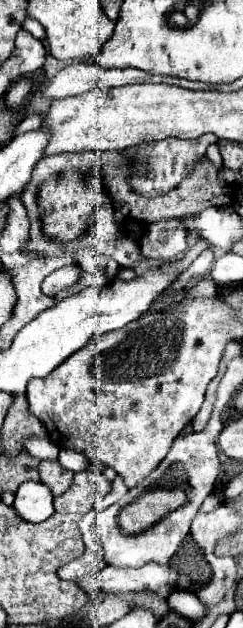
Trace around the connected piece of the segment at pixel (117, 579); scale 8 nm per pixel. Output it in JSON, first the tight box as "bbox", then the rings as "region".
{"bbox":[96,562,178,598],"region":[[[150,562],[142,568],[106,566],[102,572],[96,574],[96,580],[100,588],[110,594],[150,590],[162,598],[168,598],[176,590],[178,574],[172,568],[164,568],[156,562]]]}

